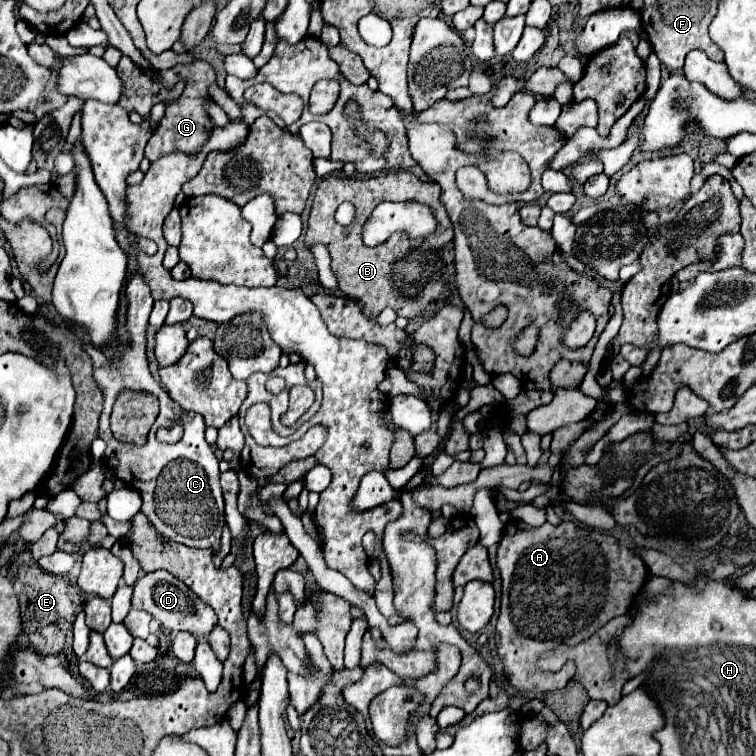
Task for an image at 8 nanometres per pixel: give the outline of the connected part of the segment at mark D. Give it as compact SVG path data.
M156 570L150 574L144 574L138 578L134 584L134 596L132 596L132 606L150 612L168 632L190 632L194 638L208 638L212 628L218 624L216 612L204 604L192 590L178 580L176 576L168 574L168 570Z

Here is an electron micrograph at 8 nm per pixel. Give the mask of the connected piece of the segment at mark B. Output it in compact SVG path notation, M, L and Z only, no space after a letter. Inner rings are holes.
M398 170L398 172L388 172L388 174L380 174L374 178L342 178L342 176L326 176L312 200L312 210L310 210L310 218L308 218L308 232L306 232L306 246L312 244L326 244L331 257L331 270L338 280L338 290L342 290L348 298L360 302L364 306L364 310L370 316L378 316L386 306L394 308L398 316L404 318L416 318L422 314L422 310L438 300L438 298L446 298L448 290L446 284L442 282L442 274L436 274L436 278L432 282L428 282L428 286L422 290L420 298L416 300L404 300L394 288L392 288L392 276L390 276L390 268L398 258L404 258L408 254L408 250L412 248L412 240L400 240L404 246L402 248L394 248L390 242L376 246L376 248L368 248L362 242L362 224L366 222L366 218L370 216L372 208L378 206L382 200L416 200L422 202L426 206L432 208L438 228L436 234L430 236L430 250L438 250L442 246L446 246L448 242L452 242L454 232L452 232L452 222L446 214L444 204L440 202L440 186L434 182L422 182L418 180L414 174L406 172L406 170ZM342 202L352 202L356 208L356 216L354 222L350 226L340 226L334 220L334 212Z

